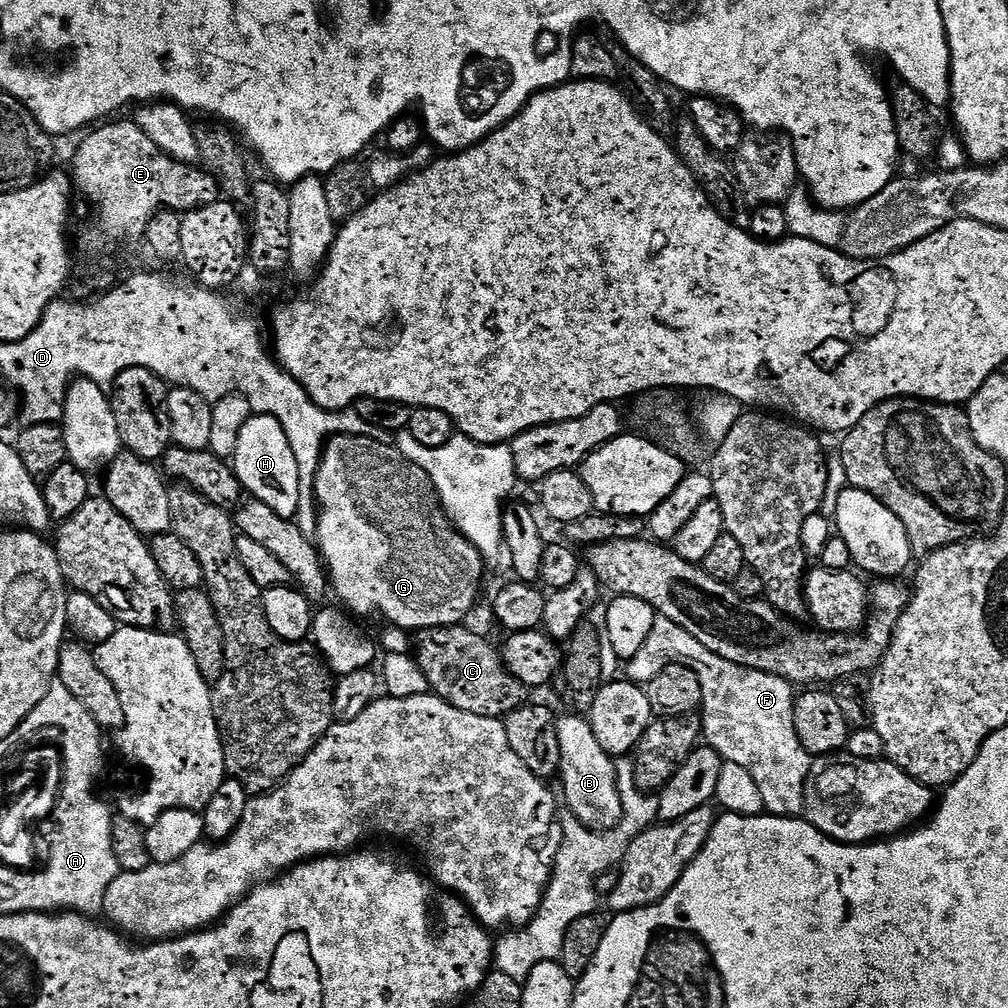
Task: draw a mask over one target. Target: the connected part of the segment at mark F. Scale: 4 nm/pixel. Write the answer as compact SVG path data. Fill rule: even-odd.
M684 626L661 627L653 632L646 646L634 654L634 658L627 661L627 679L634 684L646 686L666 665L680 661L691 665L702 682L702 736L706 744L715 749L729 764L743 766L750 770L754 782L758 782L758 788L762 790L764 807L774 816L799 817L806 808L806 789L810 784L810 773L812 771L813 757L808 755L796 729L794 720L794 706L796 696L794 688L789 681L775 672L760 672L757 668L744 668L741 664L732 668L734 661L724 664L728 658L722 654L719 660L716 657L721 654L716 648L707 648L696 635Z

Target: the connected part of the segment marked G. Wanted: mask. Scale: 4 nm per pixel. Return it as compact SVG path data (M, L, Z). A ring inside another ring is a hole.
M335 435L327 441L323 451L323 460L319 466L319 472L314 477L316 492L320 498L324 510L320 516L320 548L326 559L326 568L330 573L334 592L340 595L339 603L349 613L357 617L368 616L375 608L381 608L392 615L392 620L400 628L416 628L424 630L429 626L447 626L463 621L463 616L476 604L480 596L480 583L484 580L484 564L486 557L479 548L462 535L459 528L452 523L439 495L436 493L434 482L426 470L422 470L420 464L416 464L410 458L406 458L400 452L395 443L387 444L384 440L375 440L375 435Z

